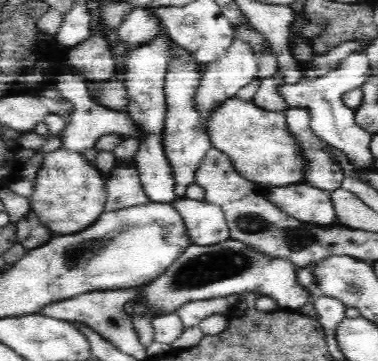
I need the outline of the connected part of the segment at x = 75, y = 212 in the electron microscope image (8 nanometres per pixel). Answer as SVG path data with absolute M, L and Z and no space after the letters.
M55 148L36 174L35 194L30 197L32 212L54 235L80 233L93 226L106 211L106 179L79 153Z

